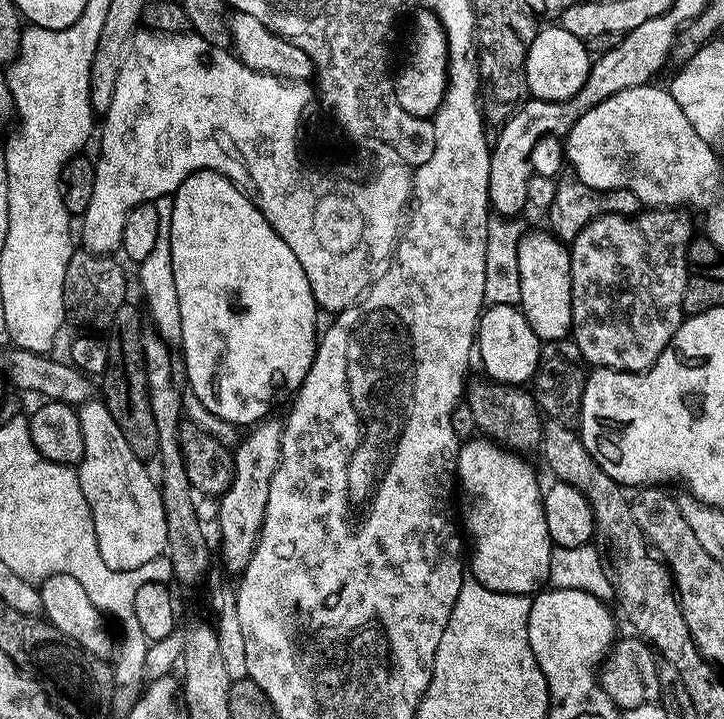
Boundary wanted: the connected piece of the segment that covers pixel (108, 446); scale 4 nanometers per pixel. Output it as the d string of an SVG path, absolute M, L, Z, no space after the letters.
M93 398L79 405L80 425L82 426L82 442L84 457L78 465L78 475L82 494L86 494L86 502L92 515L91 528L96 535L96 552L102 554L105 568L110 570L134 570L147 568L161 555L165 555L168 547L168 519L164 513L164 498L155 479L148 477L145 461L134 454L130 442L126 442L118 422L104 405L103 399Z

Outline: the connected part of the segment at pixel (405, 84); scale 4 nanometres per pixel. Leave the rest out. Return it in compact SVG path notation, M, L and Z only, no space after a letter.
M425 10L418 12L416 25L412 28L412 45L408 48L408 57L400 73L394 76L394 91L398 106L402 106L406 114L431 118L436 115L448 87L447 38L435 14Z

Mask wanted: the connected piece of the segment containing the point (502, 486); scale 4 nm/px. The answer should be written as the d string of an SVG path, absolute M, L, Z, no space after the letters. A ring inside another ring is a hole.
M473 438L459 445L456 453L456 478L458 481L459 491L464 491L464 512L462 508L462 528L466 533L467 539L470 541L470 552L476 557L471 557L470 572L476 581L482 586L486 586L495 592L508 592L509 594L518 594L519 596L527 596L535 593L537 590L545 587L548 575L550 574L550 558L552 557L552 549L554 547L550 538L550 530L546 526L546 514L544 513L544 501L542 499L542 484L540 488L540 480L536 477L536 472L527 464L523 455L517 454L509 449L500 447L499 444L487 438Z

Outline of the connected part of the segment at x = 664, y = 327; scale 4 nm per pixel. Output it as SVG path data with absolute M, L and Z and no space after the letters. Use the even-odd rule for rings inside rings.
M653 208L651 210L641 210L635 216L599 216L594 218L578 234L578 238L570 241L570 274L572 275L572 331L571 339L578 346L581 357L589 365L597 368L613 368L616 372L644 372L650 368L666 350L666 346L674 338L674 334L680 329L681 324L686 319L684 311L684 295L688 285L690 269L688 266L688 243L694 239L692 232L692 220L687 211L675 208Z

